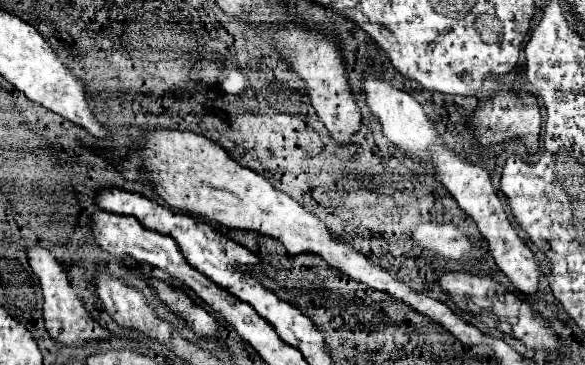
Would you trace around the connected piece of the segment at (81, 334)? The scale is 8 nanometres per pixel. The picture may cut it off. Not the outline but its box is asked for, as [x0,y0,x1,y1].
[27,246,111,344]

